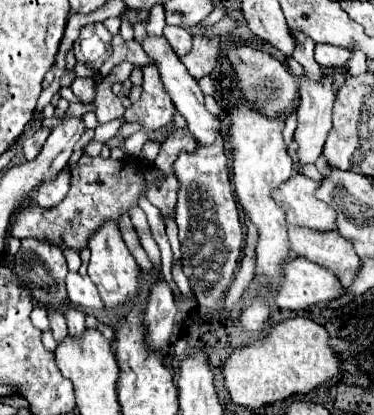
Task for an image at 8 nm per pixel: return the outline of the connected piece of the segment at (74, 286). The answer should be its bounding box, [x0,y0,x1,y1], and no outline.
[67,273,105,311]

